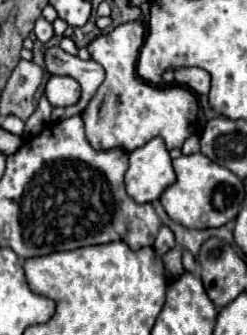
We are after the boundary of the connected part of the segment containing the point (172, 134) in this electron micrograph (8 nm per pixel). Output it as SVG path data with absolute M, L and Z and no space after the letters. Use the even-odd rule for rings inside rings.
M139 20L127 22L107 34L97 36L87 46L91 58L105 68L105 82L99 86L97 94L91 98L89 106L83 112L87 140L95 150L109 150L119 146L127 152L133 152L157 136L161 136L167 148L173 150L181 148L195 130L199 112L199 101L195 94L179 86L155 88L137 76L135 66L143 44L143 34L145 30Z

